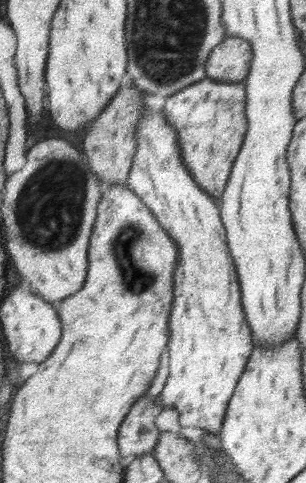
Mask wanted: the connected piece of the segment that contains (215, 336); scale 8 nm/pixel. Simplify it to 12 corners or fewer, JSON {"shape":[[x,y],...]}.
{"shape":[[143,107],[127,187],[179,247],[162,407],[221,430],[253,352],[220,205]]}

